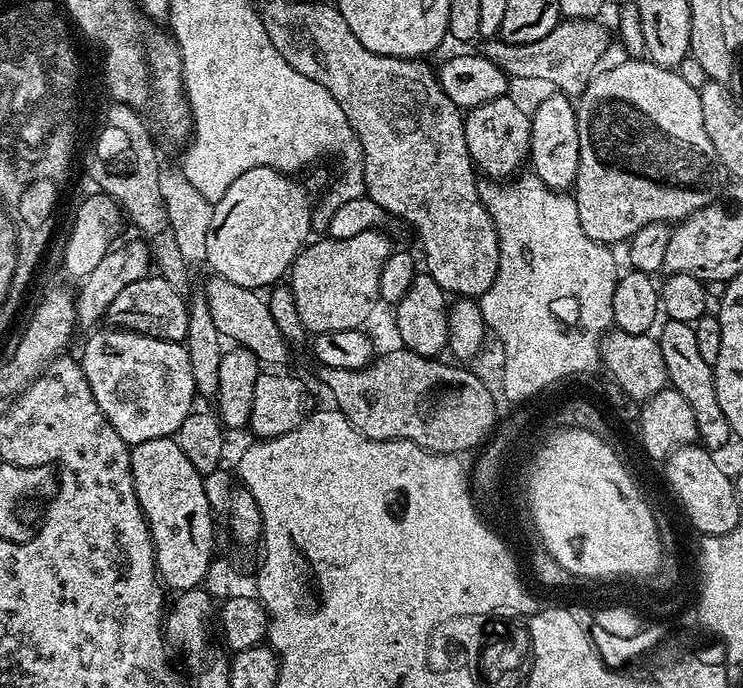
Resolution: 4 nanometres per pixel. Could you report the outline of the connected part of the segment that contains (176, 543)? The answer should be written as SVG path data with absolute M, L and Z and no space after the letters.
M171 436L166 438L150 438L150 442L142 442L131 449L132 485L140 503L140 509L148 520L148 529L152 535L152 545L156 551L156 570L165 587L173 593L188 592L191 588L199 588L205 583L207 570L214 559L216 551L216 524L212 521L214 509L204 493L204 476L194 468L183 454L179 442Z

